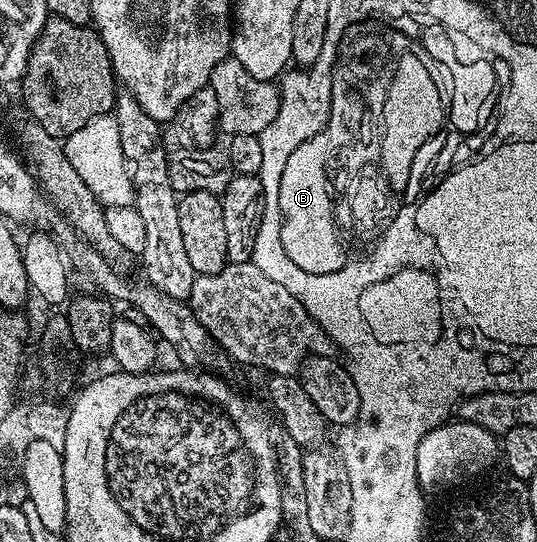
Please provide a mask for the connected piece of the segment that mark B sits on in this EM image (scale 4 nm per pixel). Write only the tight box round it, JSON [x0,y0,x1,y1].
[279,131,347,276]

